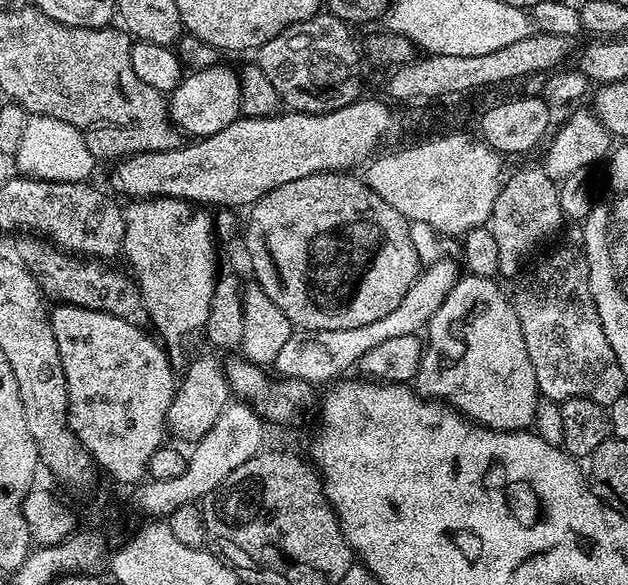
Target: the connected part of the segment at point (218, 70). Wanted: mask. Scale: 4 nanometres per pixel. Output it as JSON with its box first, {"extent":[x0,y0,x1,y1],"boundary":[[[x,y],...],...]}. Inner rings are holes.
{"extent":[167,63,241,139],"boundary":[[[223,63],[189,72],[167,102],[168,115],[181,134],[188,136],[189,133],[192,139],[209,137],[222,131],[222,127],[230,127],[241,116],[240,74],[235,68],[227,69]]]}

